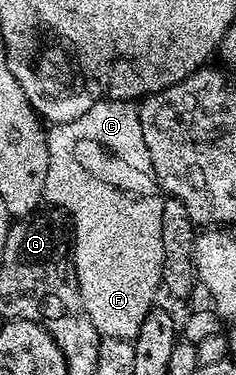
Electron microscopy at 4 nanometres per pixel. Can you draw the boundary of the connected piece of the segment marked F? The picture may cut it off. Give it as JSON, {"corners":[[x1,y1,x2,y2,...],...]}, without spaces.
{"corners":[[61,122,54,123,47,130,47,147,49,148,49,172,45,176,45,188,43,189,44,199,49,203,52,202,52,207,62,208,69,215,69,222,75,225,75,234,73,230,73,265,75,267,75,275,79,281,79,291,83,297,85,304,85,312,89,312,89,320,93,320,93,324,98,328,100,335,106,338,125,338,134,340,137,332,141,332,141,320,150,312,152,306,156,305,157,298,155,293,160,293,161,283,163,280,163,249,161,248,161,238,155,238,155,222,143,222,143,212,139,212,137,208,127,206,127,192,111,192,111,180,107,174,107,158,103,158,103,152,99,150,85,150,87,146,75,146,75,140,69,138,71,132,69,128,61,128]]}

